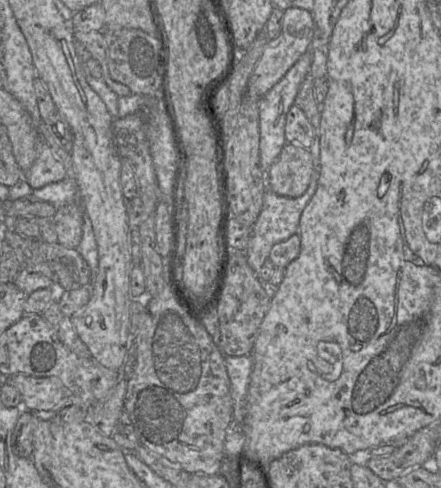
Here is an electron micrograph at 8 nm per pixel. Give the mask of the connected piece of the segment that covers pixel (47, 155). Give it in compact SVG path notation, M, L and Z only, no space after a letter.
M42 141L37 158L25 174L25 182L35 190L60 182L68 176L67 167L54 155L52 149Z

